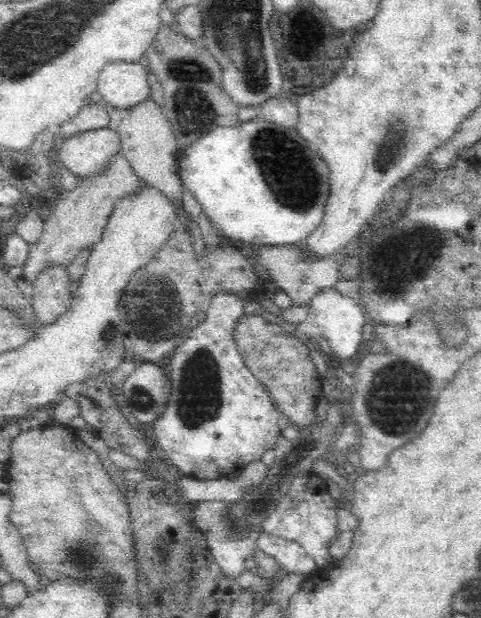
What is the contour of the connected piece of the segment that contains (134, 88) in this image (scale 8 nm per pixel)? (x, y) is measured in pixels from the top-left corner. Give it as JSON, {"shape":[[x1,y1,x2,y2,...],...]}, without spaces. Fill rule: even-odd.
{"shape":[[139,61,108,63,99,76,99,90,103,103,121,109,134,109,150,101,152,82,148,82,148,68]]}

